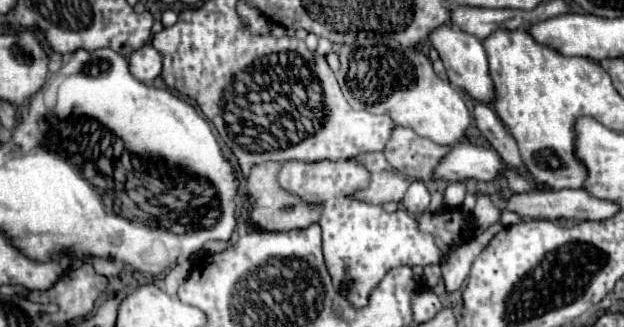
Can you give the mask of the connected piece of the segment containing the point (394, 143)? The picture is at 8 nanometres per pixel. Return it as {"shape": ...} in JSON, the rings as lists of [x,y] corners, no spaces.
{"shape":[[[396,127],[386,143],[384,155],[400,173],[424,183],[432,183],[436,181],[434,171],[448,151],[452,151],[452,147],[440,147],[430,139],[418,137],[412,129]]]}

